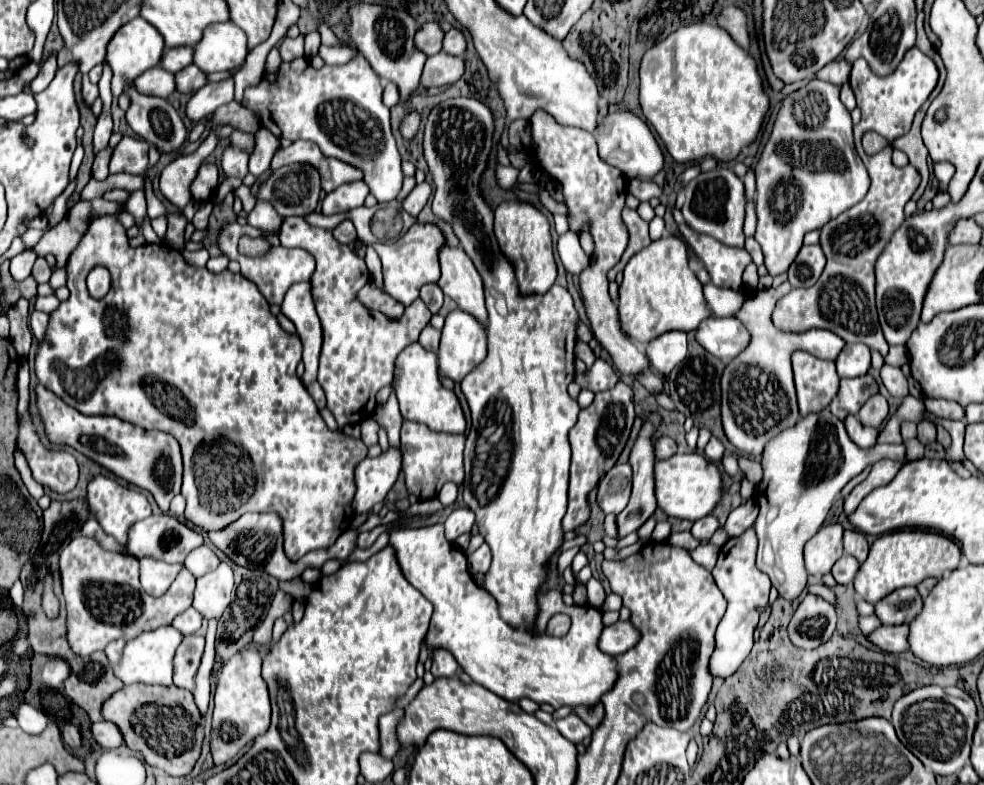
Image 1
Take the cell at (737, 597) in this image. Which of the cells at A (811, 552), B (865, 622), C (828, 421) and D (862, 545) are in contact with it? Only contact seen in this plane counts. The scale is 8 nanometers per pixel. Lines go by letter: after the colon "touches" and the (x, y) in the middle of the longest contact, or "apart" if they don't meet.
A: apart
B: apart
C: touches (755, 558)
D: apart

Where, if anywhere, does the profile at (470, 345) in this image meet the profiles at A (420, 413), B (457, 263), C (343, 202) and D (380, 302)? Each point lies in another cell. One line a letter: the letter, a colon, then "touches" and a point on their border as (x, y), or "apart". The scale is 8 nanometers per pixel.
A: touches (437, 363)
B: touches (472, 316)
C: apart
D: apart

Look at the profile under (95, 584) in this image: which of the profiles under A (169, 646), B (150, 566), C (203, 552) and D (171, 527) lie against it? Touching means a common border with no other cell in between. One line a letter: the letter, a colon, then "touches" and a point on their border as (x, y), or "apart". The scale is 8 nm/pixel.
A: touches (147, 630)
B: touches (149, 593)
C: touches (190, 572)
D: touches (132, 555)

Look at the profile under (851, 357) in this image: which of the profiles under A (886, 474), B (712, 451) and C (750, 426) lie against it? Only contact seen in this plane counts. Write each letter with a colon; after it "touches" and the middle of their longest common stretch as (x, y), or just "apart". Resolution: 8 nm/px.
A: apart
B: apart
C: touches (839, 351)

